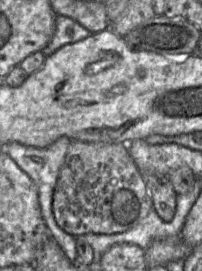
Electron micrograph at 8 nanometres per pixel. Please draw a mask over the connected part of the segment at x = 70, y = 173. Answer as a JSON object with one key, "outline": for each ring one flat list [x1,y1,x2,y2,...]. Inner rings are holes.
{"outline":[[71,140,52,199,53,215,62,230,74,237,91,233,122,233,140,223,151,209,153,209,151,196,141,172,129,154,127,144]]}

